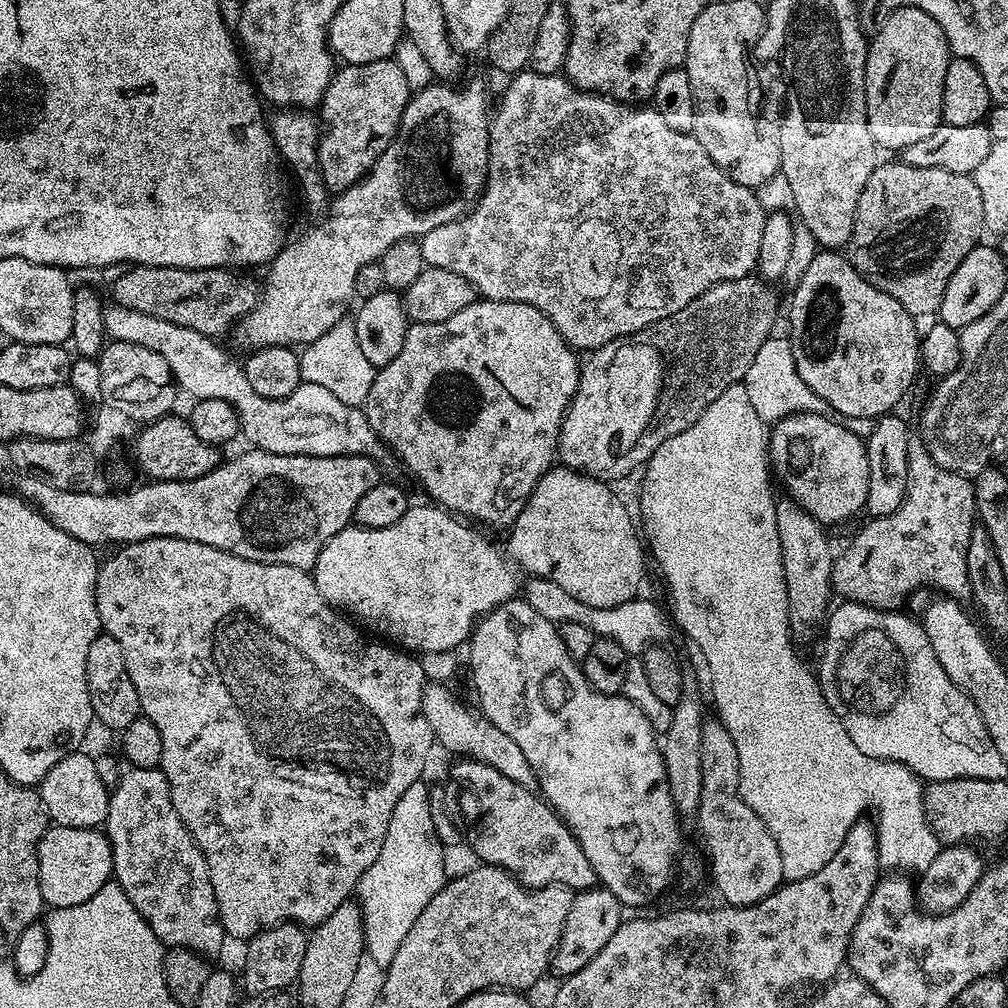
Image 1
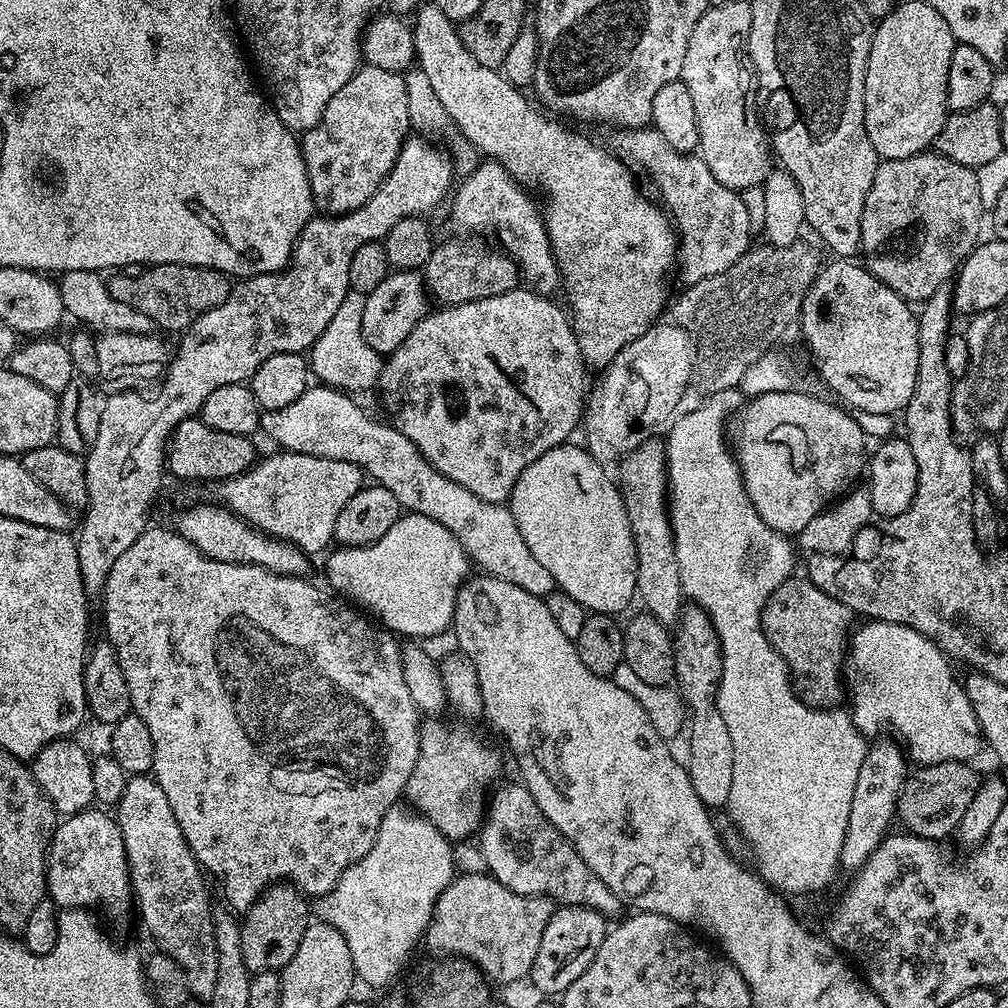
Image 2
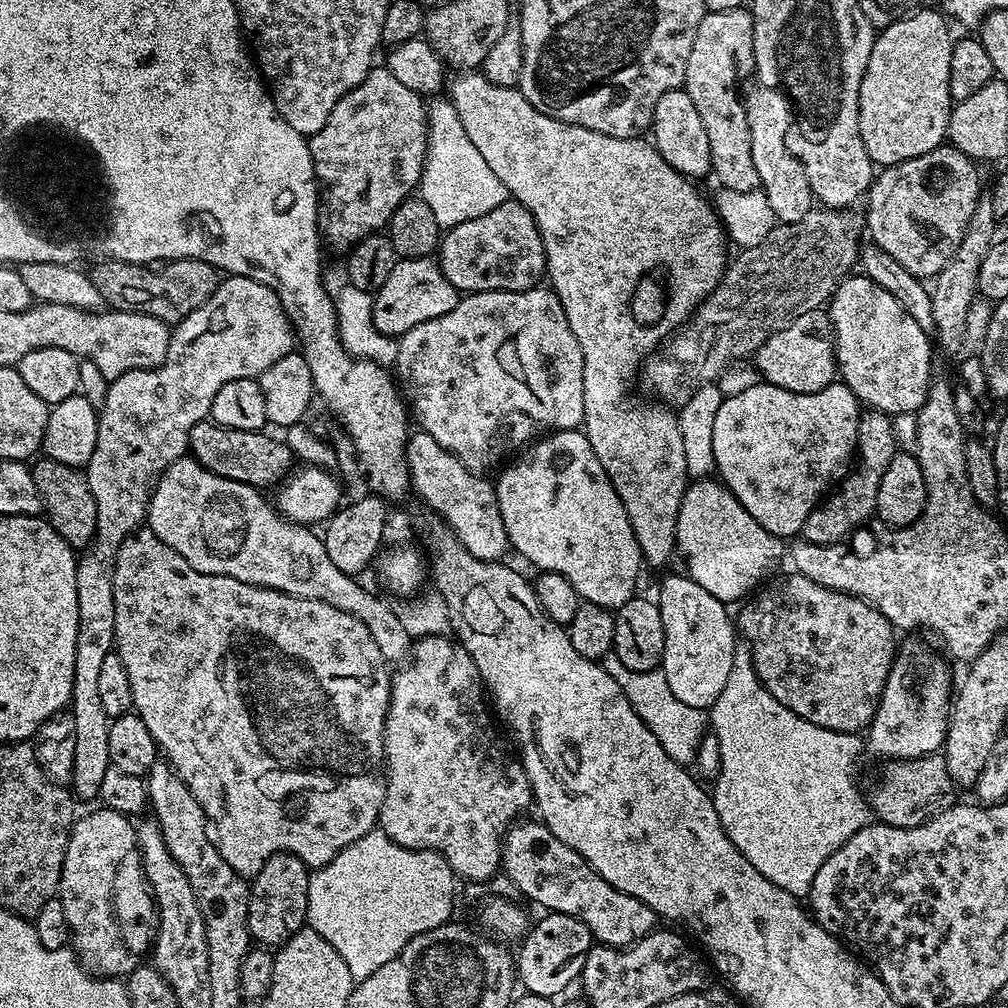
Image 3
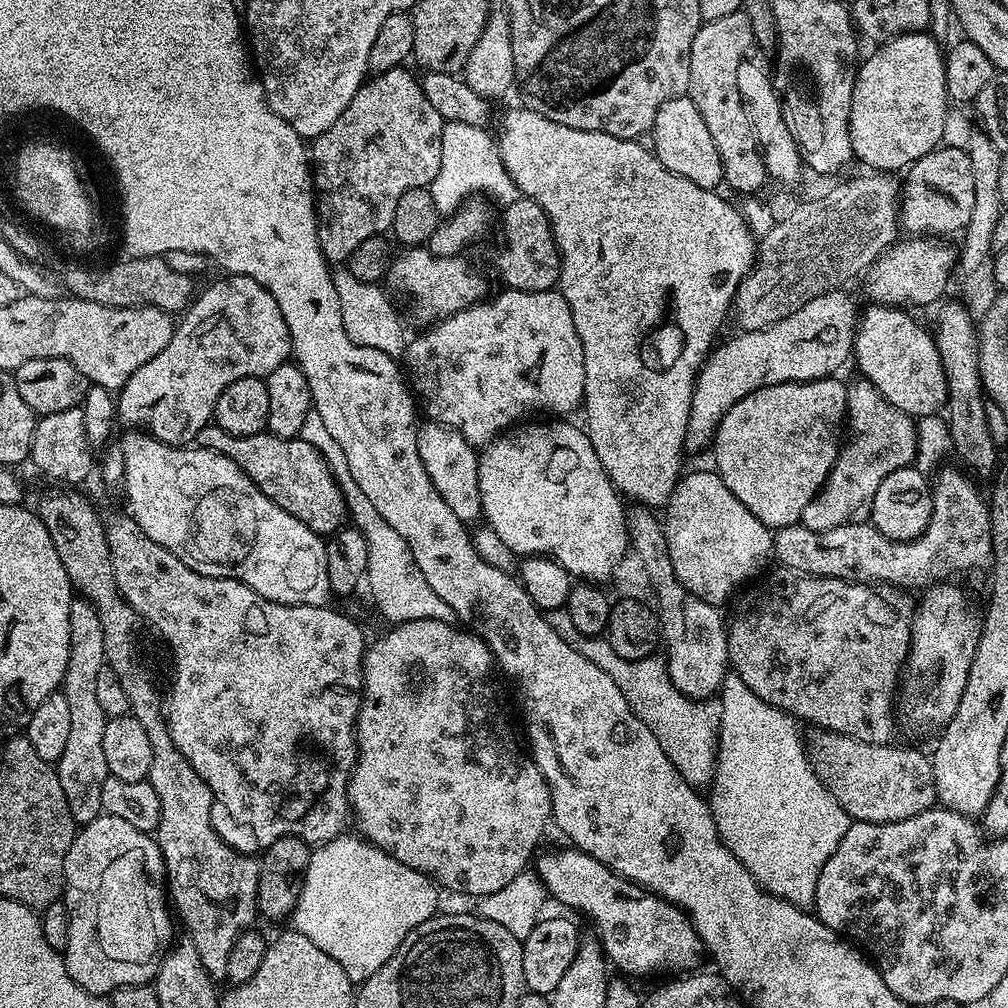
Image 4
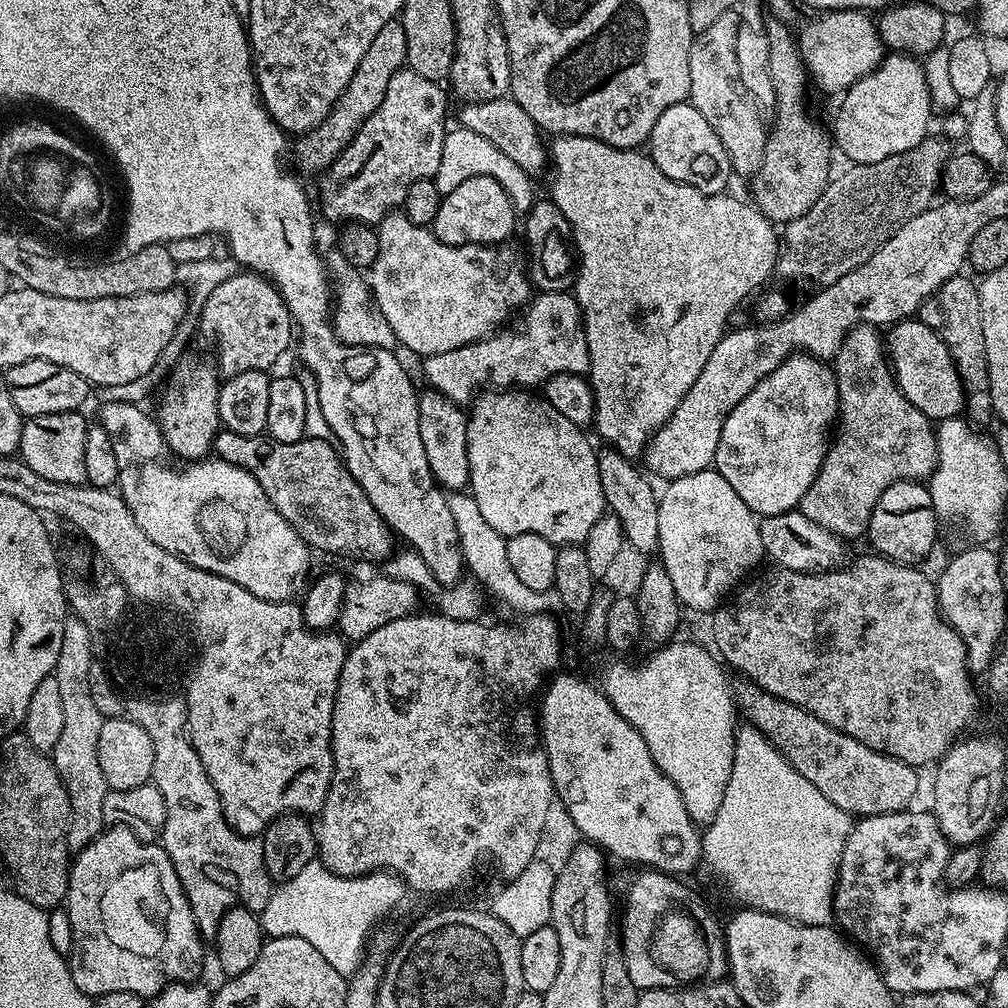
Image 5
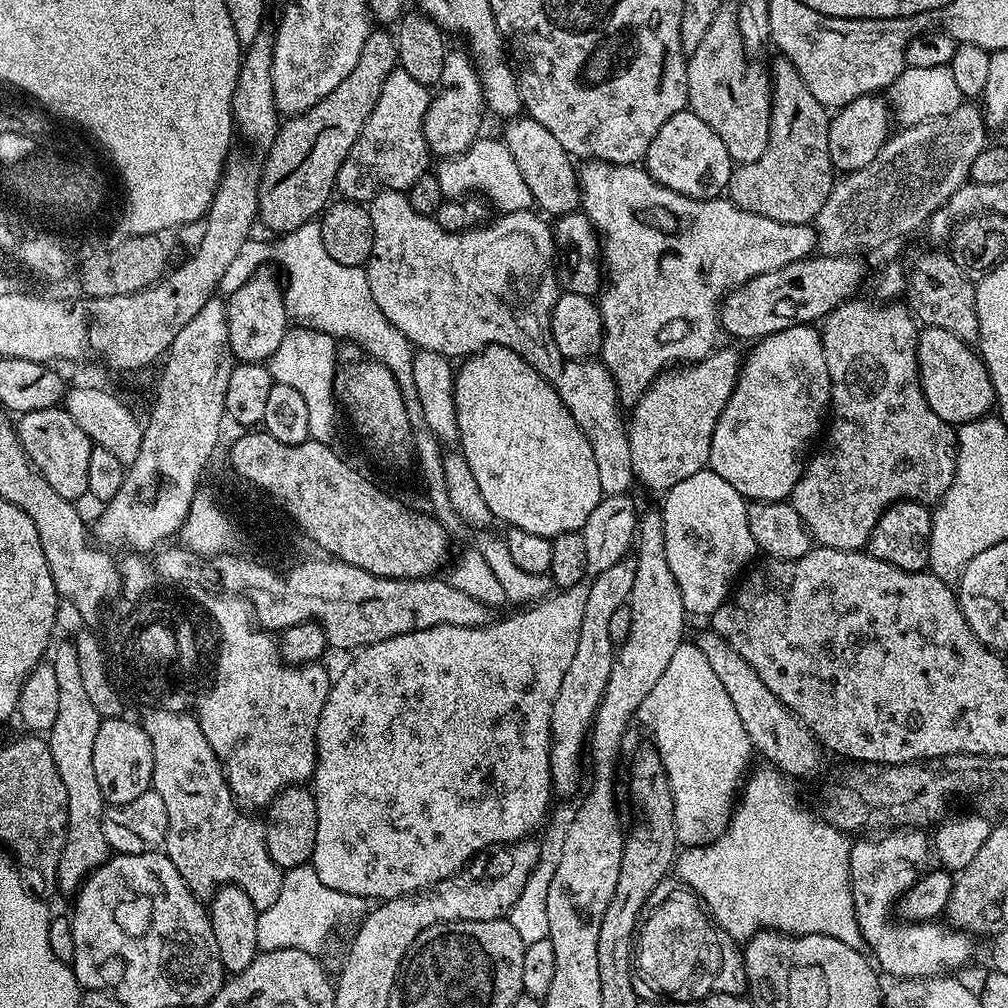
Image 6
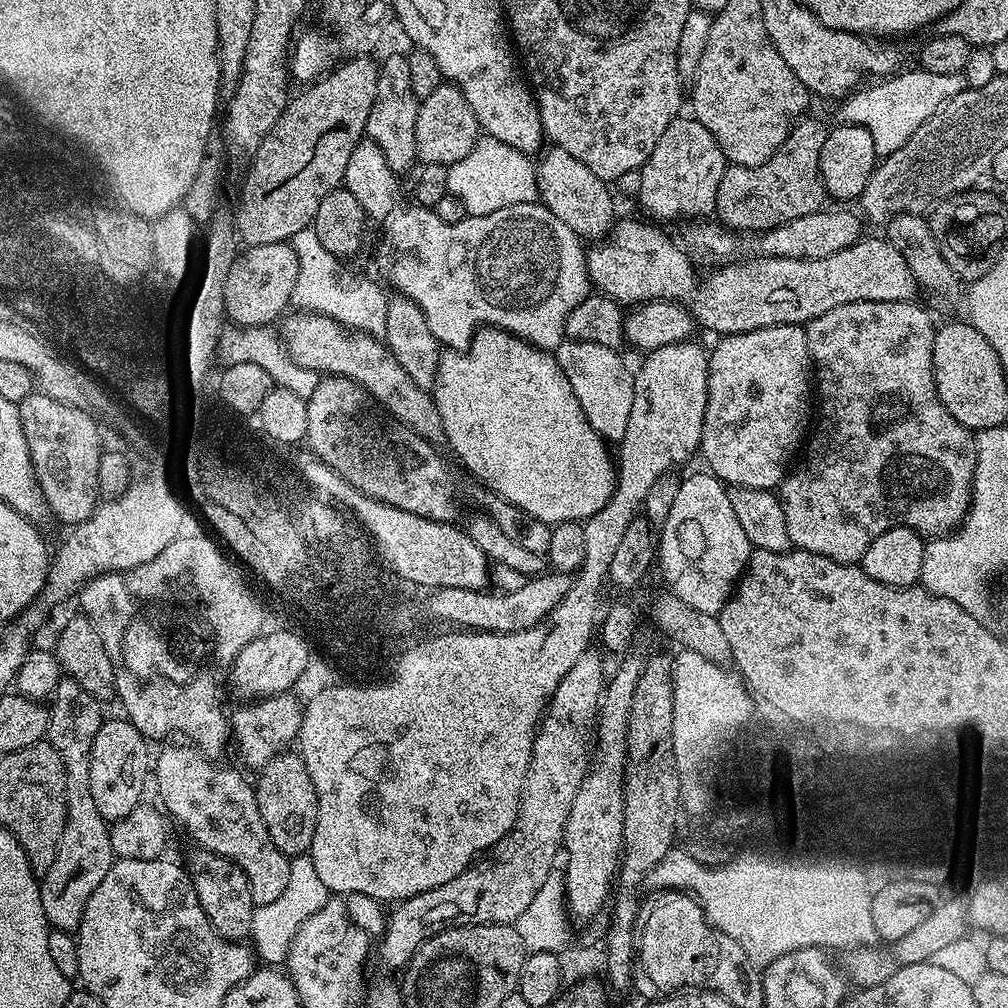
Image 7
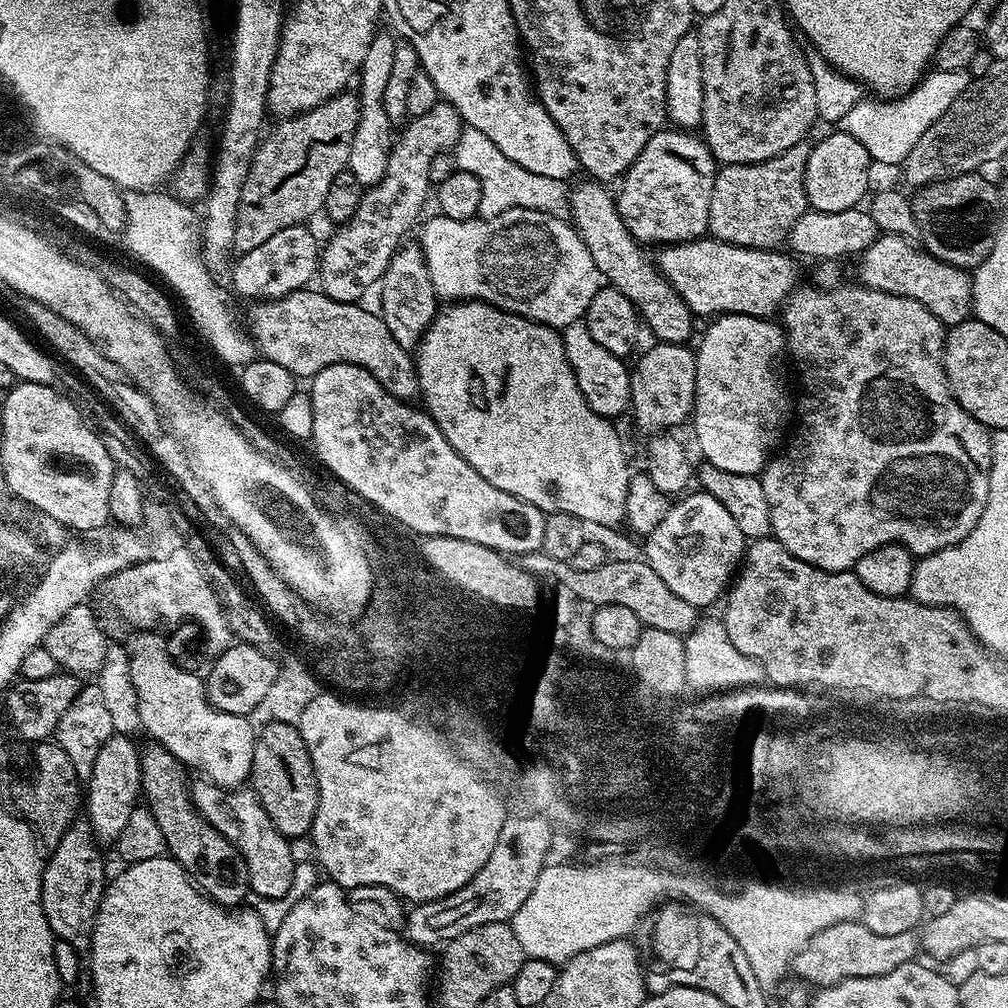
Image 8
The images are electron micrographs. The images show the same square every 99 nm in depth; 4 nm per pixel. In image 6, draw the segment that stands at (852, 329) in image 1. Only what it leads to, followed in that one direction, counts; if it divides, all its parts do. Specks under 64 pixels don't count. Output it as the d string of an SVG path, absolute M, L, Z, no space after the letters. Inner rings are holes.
M924 326L919 329L916 338L916 357L922 394L938 418L947 424L959 426L971 420L981 420L993 411L996 402L994 386L984 359L973 345L946 330Z

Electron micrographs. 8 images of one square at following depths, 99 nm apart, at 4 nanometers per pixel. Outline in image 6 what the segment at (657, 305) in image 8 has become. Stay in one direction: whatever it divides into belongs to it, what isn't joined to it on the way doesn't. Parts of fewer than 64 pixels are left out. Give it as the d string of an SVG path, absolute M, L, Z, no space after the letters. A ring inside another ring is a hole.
M527 114L509 119L505 124L508 125L502 133L504 145L508 147L510 154L514 154L514 162L517 163L518 170L522 170L526 186L530 186L535 207L552 218L577 211L581 207L578 168L577 165L572 165L575 164L573 157L566 150L562 150L558 138L554 138L554 134L546 130L546 126L542 126Z

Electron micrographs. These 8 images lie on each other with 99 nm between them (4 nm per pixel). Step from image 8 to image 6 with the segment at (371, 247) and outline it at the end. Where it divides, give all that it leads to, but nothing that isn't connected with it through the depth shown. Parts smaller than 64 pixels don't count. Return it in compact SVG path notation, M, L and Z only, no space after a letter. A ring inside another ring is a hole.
M445 51L442 78L438 85L440 93L432 96L432 102L424 119L424 133L429 153L436 158L460 156L471 148L481 135L480 127L486 117L484 87L480 81L480 70L467 51Z

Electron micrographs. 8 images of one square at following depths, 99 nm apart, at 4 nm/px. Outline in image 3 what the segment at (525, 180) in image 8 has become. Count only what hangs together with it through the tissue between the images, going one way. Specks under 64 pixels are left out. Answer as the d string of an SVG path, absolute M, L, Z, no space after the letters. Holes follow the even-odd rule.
M440 98L429 99L426 104L428 149L420 175L418 196L430 206L437 226L447 230L462 222L470 222L470 218L482 218L482 214L490 214L490 210L494 210L494 206L502 206L509 195L506 186L498 182L498 174L494 174L486 158L482 158L478 146L470 142L466 126L462 126L462 118L458 118L458 110L454 110L451 99L436 99Z

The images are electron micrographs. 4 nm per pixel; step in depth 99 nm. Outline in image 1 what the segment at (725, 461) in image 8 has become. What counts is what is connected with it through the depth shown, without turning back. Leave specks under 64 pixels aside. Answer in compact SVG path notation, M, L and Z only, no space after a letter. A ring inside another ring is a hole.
M799 412L771 425L768 437L770 468L777 477L785 476L784 488L798 506L805 508L818 523L838 524L858 512L865 511L866 494L870 491L870 462L867 443L858 434L850 434L839 419Z

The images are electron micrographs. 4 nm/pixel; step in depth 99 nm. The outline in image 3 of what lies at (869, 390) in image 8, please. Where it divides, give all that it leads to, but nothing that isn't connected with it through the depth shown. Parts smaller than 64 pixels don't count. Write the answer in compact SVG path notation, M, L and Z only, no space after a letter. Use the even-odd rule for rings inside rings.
M875 410L861 411L858 438L856 439L858 463L836 485L831 495L817 504L815 510L810 514L810 518L806 518L799 535L815 544L839 544L847 541L849 539L847 536L859 524L866 523L870 518L873 519L882 474L886 474L886 466L890 466L897 451L896 438L892 429L892 416L887 412Z

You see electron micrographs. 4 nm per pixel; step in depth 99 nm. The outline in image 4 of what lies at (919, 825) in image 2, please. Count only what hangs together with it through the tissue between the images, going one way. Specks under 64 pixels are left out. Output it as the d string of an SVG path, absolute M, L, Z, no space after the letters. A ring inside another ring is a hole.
M837 732L815 733L812 744L810 740L810 759L816 769L820 781L834 794L834 798L846 810L853 820L885 824L886 822L902 822L902 818L914 818L914 814L922 814L927 808L937 803L932 761L916 748L899 748L899 743L871 744L858 738L850 738Z

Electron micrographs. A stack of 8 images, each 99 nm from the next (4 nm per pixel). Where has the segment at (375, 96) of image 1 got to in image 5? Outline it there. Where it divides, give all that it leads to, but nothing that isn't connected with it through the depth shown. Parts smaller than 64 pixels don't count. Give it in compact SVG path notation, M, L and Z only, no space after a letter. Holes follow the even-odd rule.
M402 67L390 78L390 86L386 86L386 98L382 98L382 106L378 106L378 110L374 110L374 114L370 114L360 124L360 129L354 134L354 138L344 149L342 154L338 154L338 158L328 168L325 168L320 180L320 208L324 211L324 216L328 220L340 220L339 222L351 222L353 224L367 224L369 226L379 225L380 221L394 211L397 211L403 205L406 194L418 179L431 180L435 177L438 170L438 162L442 162L442 142L444 141L444 133L446 125L444 125L444 115L448 112L448 96L449 93L443 92L441 85L437 81L430 78L422 78L422 74L414 74L414 70L410 67Z

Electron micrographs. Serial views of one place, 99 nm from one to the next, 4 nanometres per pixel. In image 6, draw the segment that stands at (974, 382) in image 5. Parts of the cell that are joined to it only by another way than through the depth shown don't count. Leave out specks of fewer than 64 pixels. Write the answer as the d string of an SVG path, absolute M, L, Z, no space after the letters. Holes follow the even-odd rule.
M947 251L932 252L929 256L920 256L912 264L912 272L906 276L906 304L913 316L921 325L946 330L956 338L975 345L980 339L978 334L978 310L976 309L976 284L973 277L968 276L954 263Z

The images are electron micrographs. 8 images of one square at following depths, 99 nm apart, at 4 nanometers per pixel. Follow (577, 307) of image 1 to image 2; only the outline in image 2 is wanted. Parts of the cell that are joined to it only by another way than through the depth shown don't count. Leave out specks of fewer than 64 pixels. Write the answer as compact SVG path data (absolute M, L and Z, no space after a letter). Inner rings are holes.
M629 128L627 130L613 131L612 144L610 148L615 155L619 156L625 164L641 168L646 175L652 179L652 184L656 187L655 195L665 212L668 213L678 237L678 273L685 281L685 285L691 286L702 282L702 278L710 278L714 274L722 274L738 262L753 247L752 231L754 225L750 214L746 214L746 202L743 195L735 188L722 186L714 174L710 174L710 166L698 154L689 154L674 150L658 134L655 128ZM485 159L484 164L463 182L452 204L452 220L464 232L493 232L500 239L499 247L516 262L520 269L523 283L533 292L541 296L551 297L552 291L561 287L560 268L556 265L556 258L552 255L552 243L548 240L548 232L544 229L544 214L539 203L532 201L532 196L521 181L503 168L496 160Z

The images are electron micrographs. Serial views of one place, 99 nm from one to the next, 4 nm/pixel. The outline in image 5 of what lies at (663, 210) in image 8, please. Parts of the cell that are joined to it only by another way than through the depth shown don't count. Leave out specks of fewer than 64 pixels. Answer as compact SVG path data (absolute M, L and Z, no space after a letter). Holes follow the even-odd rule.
M691 102L666 106L662 118L654 122L654 130L646 141L647 151L652 161L674 182L682 182L686 186L694 186L694 190L702 190L715 196L723 193L728 179L733 179L734 173L730 166L730 158L726 154L726 146L718 139L718 134L710 127L710 122L698 114Z

